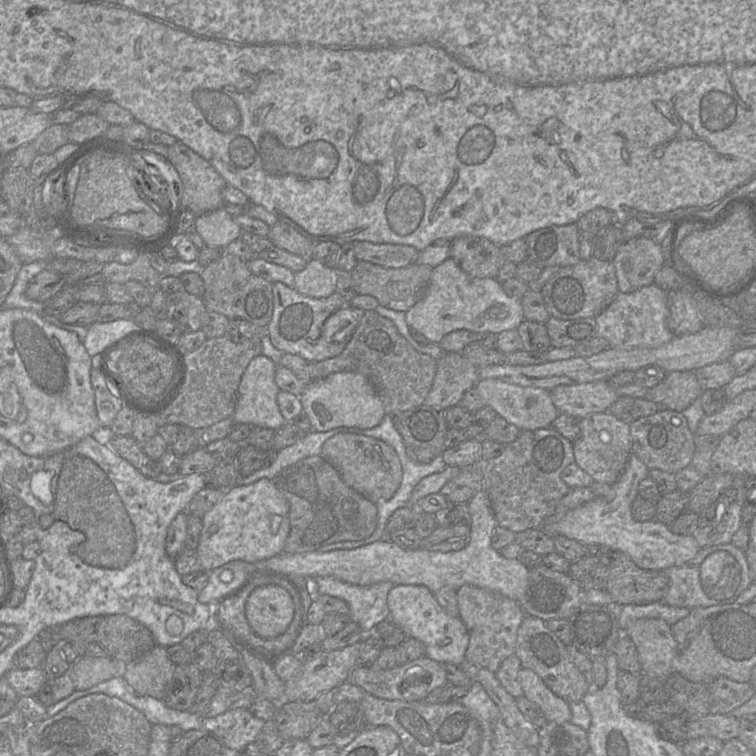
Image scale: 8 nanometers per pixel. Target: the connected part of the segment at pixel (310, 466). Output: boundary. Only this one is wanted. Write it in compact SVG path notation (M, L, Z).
M321 455L284 468L272 481L289 504L290 530L283 553L312 552L328 544L364 540L377 527L376 504L347 486L337 469Z

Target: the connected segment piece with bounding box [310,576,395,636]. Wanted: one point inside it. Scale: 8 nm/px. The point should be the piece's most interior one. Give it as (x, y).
(368, 607)

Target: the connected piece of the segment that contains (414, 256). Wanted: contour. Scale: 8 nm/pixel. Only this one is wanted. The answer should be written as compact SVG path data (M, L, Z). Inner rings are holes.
M353 241L357 260L372 262L388 268L406 267L417 261L420 251L404 244Z

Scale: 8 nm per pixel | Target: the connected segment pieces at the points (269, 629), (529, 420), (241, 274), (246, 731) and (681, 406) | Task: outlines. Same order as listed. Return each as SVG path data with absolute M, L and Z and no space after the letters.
M279 585L256 587L246 602L246 618L253 632L265 639L283 634L294 617L290 593Z
M479 379L475 388L483 401L509 423L522 431L549 428L560 414L552 402L550 391L536 387L524 387L498 379Z
M225 254L203 268L200 275L204 282L202 299L207 311L214 311L228 319L242 319L259 327L267 327L273 314L273 286L247 268L247 261Z
M234 709L211 718L202 718L202 729L214 733L227 747L233 750L240 750L256 737L263 728L265 721L255 717L249 709Z
M672 371L655 387L648 389L645 399L660 406L661 410L682 412L702 393L694 371Z

